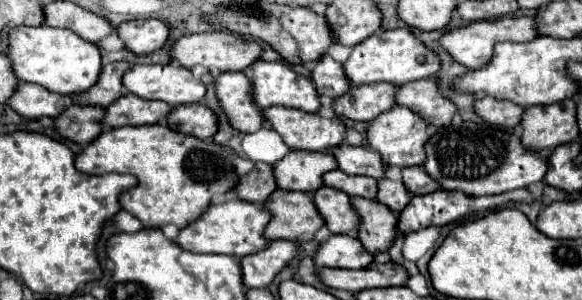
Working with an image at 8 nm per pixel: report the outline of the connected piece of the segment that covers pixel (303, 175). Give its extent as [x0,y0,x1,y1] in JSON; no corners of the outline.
[273,150,339,192]

